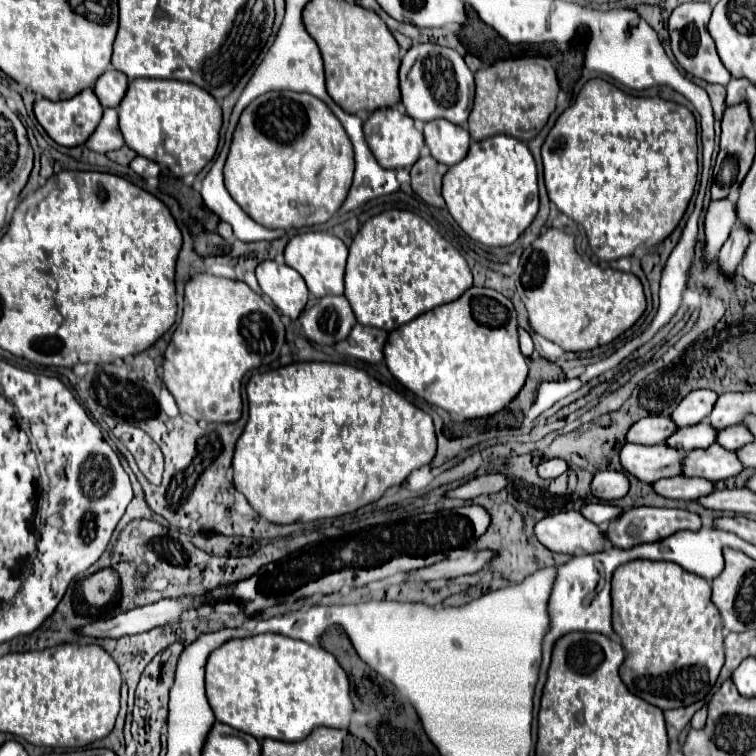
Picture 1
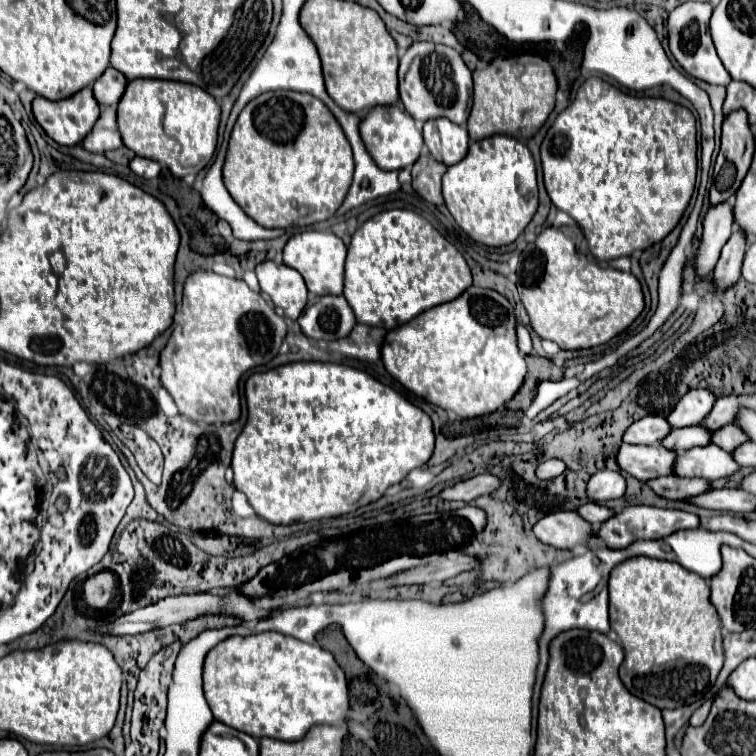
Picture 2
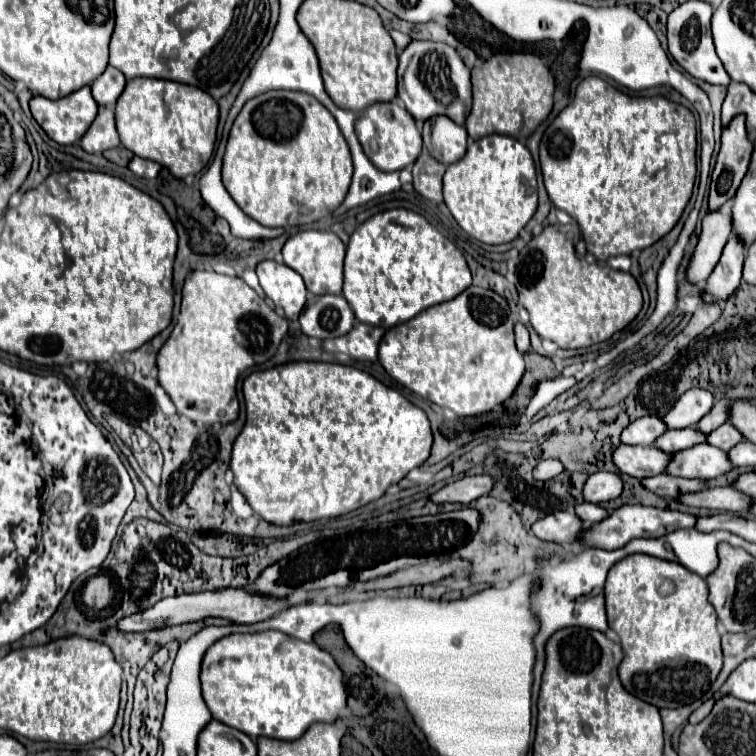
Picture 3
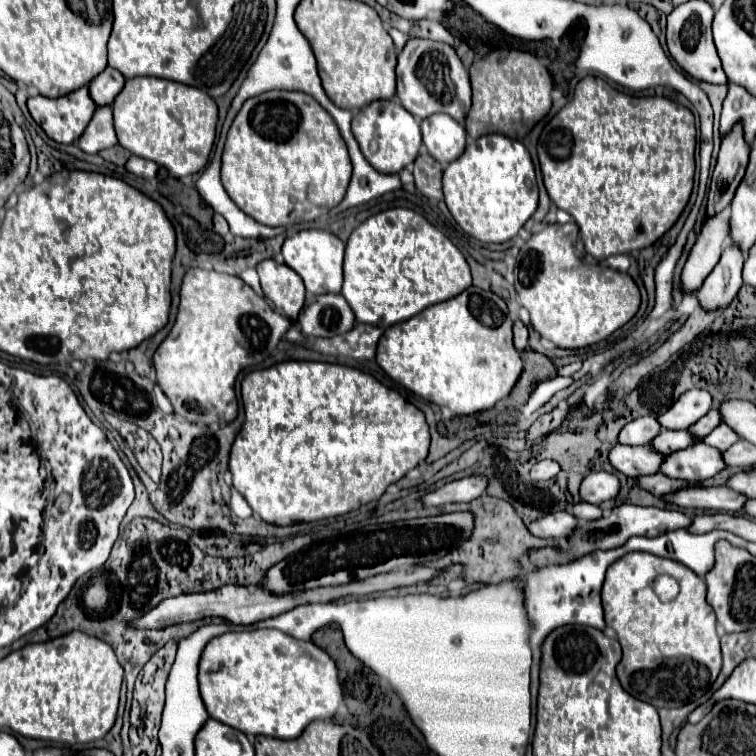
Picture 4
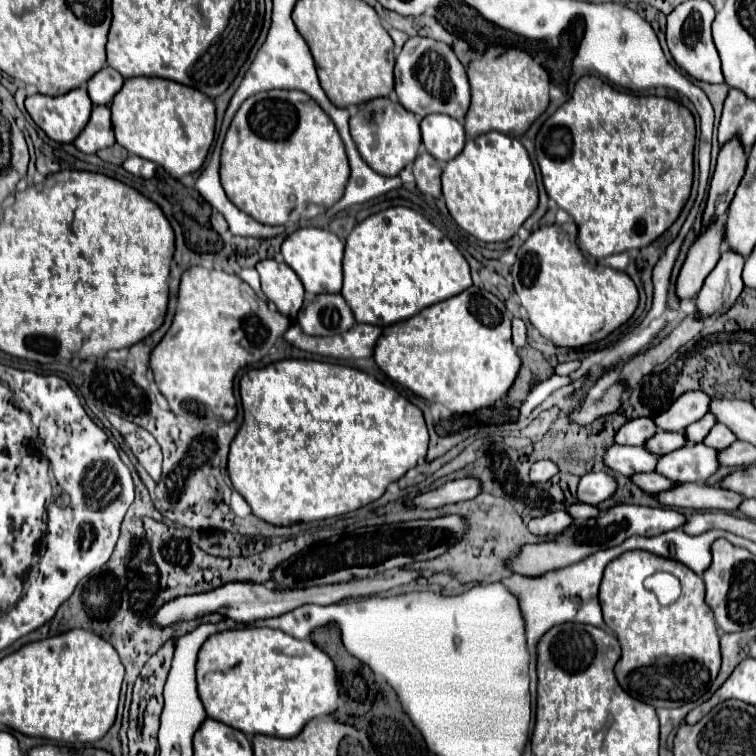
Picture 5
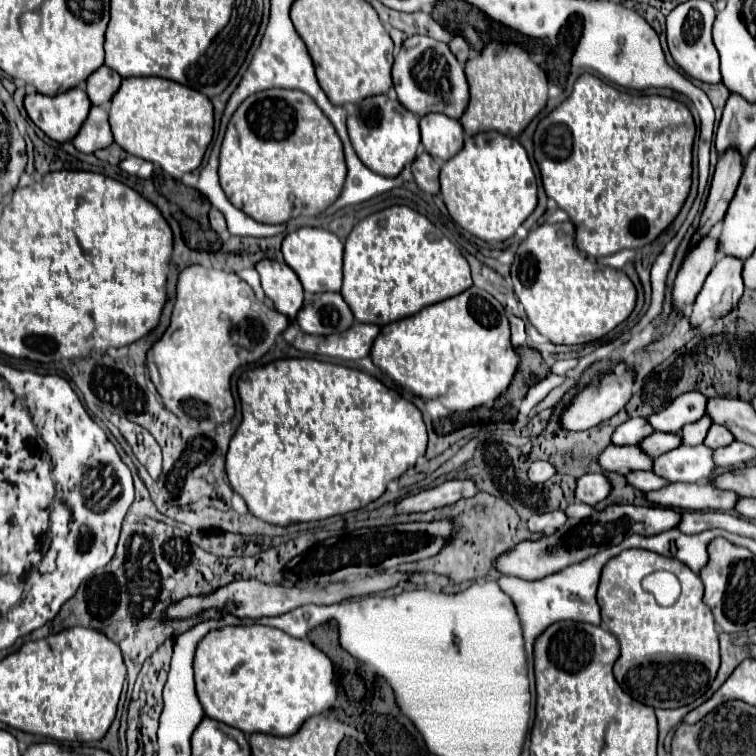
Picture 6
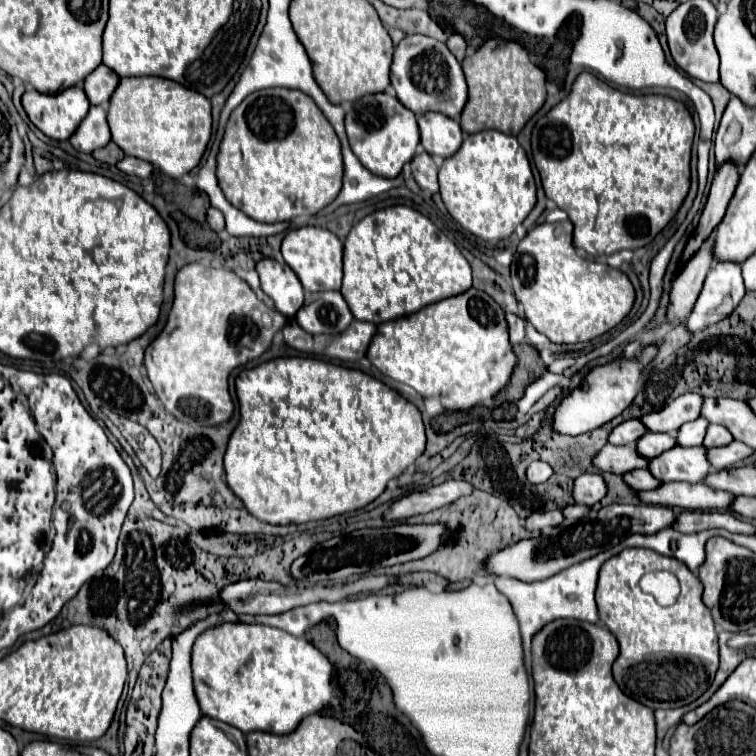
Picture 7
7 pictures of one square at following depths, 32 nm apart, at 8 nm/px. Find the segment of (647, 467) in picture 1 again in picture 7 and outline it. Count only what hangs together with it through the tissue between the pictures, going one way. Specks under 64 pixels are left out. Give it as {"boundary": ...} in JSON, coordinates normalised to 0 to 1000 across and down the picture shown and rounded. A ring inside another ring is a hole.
{"boundary":[[[802,587],[788,603],[783,603],[783,614],[794,624],[810,624],[810,627],[825,627],[839,619],[854,619],[857,608],[847,606],[839,590],[810,590]]]}

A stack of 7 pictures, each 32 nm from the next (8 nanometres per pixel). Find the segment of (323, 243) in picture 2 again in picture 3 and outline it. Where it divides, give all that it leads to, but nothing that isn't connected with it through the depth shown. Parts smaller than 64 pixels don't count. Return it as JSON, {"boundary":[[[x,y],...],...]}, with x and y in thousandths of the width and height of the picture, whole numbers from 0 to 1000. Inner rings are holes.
{"boundary":[[[402,304],[384,312],[373,328],[376,349],[392,357],[413,389],[450,389],[452,386],[452,349],[458,325],[442,307]]]}

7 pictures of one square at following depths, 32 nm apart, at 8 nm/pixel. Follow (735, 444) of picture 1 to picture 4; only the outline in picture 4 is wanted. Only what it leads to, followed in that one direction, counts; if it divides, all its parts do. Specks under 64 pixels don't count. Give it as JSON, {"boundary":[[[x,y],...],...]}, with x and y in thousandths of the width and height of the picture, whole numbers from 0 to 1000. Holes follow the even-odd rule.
{"boundary":[[[950,561],[934,579],[931,585],[937,590],[944,590],[944,593],[952,593],[952,598],[963,595],[971,585],[976,585],[979,579],[974,577],[974,571],[968,571],[968,566],[963,566],[960,561]]]}

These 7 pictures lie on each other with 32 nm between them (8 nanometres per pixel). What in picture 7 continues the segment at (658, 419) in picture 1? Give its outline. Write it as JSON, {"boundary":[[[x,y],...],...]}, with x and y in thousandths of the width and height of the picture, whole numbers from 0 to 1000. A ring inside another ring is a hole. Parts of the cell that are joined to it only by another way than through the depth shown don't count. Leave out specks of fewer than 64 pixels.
{"boundary":[[[836,553],[836,556],[828,556],[828,558],[817,561],[817,563],[807,571],[804,585],[807,585],[807,587],[831,590],[831,587],[839,587],[849,574],[854,574],[854,566],[849,566],[849,561],[847,561],[844,553]]]}

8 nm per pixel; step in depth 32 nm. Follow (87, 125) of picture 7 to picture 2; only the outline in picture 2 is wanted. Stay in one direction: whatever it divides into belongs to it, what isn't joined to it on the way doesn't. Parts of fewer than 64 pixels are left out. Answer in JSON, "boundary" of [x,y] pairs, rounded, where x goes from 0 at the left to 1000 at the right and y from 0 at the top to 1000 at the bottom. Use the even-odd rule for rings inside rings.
{"boundary":[[[151,140],[132,143],[132,156],[127,159],[116,180],[108,185],[108,193],[116,201],[143,201],[143,198],[161,193],[161,183],[153,169],[153,143]]]}

